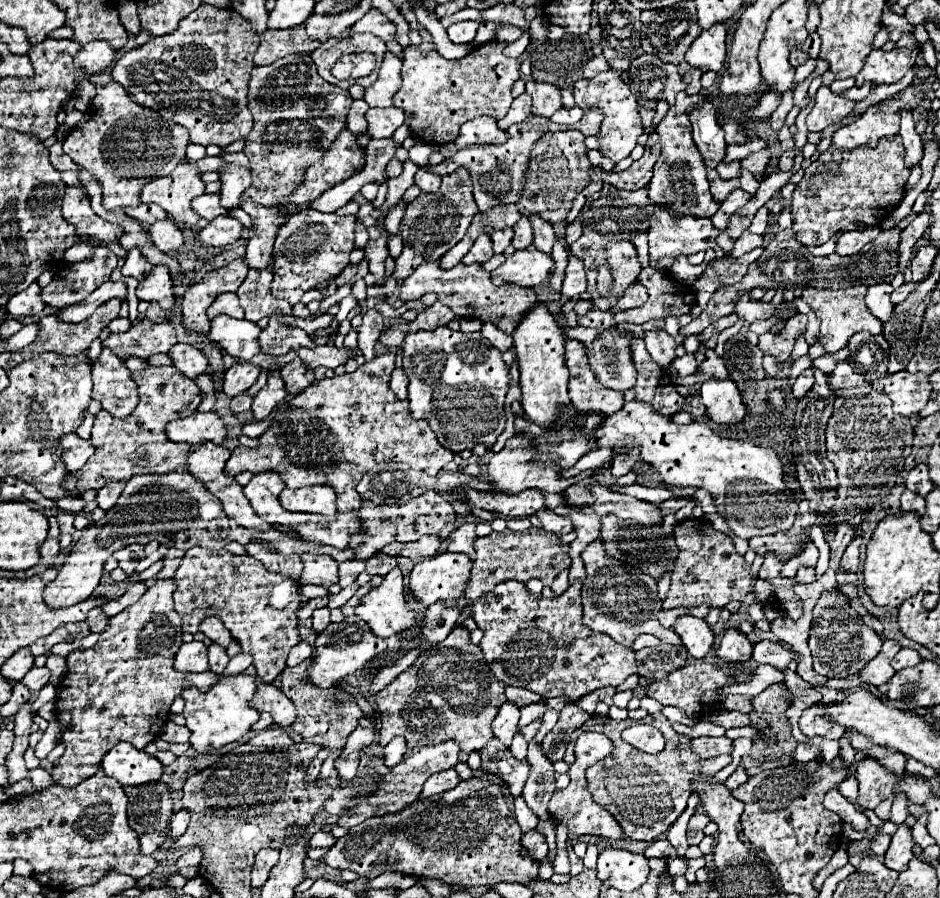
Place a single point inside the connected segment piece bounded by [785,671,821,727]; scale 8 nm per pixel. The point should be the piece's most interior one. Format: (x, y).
(805, 695)

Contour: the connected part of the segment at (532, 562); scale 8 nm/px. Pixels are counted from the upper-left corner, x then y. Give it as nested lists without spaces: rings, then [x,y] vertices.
[[[531,527],[527,531],[511,531],[511,529],[505,529],[501,533],[491,533],[487,537],[477,537],[475,539],[475,555],[477,559],[473,561],[473,569],[471,569],[471,579],[467,583],[467,589],[465,589],[465,597],[469,601],[477,601],[483,593],[491,591],[497,583],[501,581],[509,581],[509,579],[515,579],[519,583],[527,583],[529,579],[539,579],[543,581],[543,585],[551,585],[553,579],[559,575],[559,571],[567,569],[571,565],[571,557],[569,557],[569,545],[561,543],[561,539],[553,533],[547,533],[545,529],[539,529],[539,527]]]

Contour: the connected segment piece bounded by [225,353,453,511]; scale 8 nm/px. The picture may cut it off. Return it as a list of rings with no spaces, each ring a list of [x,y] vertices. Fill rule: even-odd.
[[[379,355],[373,361],[365,361],[357,367],[355,373],[335,375],[331,379],[321,379],[309,389],[301,391],[299,395],[287,399],[277,411],[273,423],[267,427],[267,431],[259,437],[259,445],[255,449],[237,445],[231,451],[231,457],[225,465],[225,471],[229,475],[237,475],[241,471],[277,471],[281,473],[287,487],[297,489],[305,485],[331,485],[335,487],[339,511],[357,511],[361,505],[361,495],[355,491],[357,483],[369,469],[397,469],[397,467],[411,467],[411,469],[423,469],[431,475],[435,475],[439,469],[443,469],[449,461],[453,461],[453,451],[445,449],[435,433],[429,429],[425,421],[415,421],[409,411],[409,401],[399,401],[393,391],[389,389],[389,379],[393,371],[393,355]]]

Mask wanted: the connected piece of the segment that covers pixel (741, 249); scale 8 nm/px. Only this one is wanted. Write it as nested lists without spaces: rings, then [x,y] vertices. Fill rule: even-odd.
[[[745,229],[743,235],[735,241],[735,247],[733,247],[731,255],[733,255],[733,257],[741,257],[743,253],[747,253],[747,251],[751,251],[751,249],[755,249],[755,247],[761,247],[761,245],[765,245],[763,235],[755,235],[755,233],[751,233],[749,229]]]

